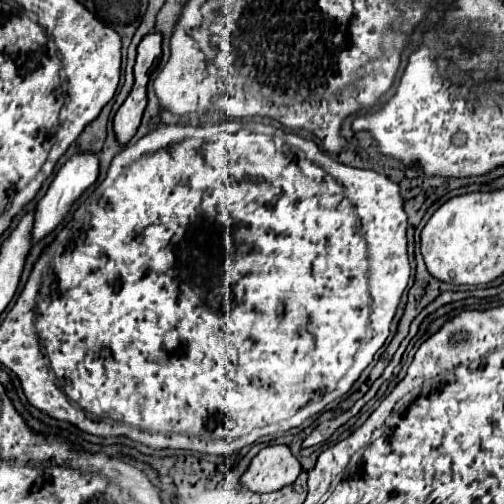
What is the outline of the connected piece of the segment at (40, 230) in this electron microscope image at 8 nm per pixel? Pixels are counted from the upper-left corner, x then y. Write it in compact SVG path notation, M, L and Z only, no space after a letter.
M79 152L75 156L71 156L61 170L57 172L55 180L51 182L47 194L37 202L37 210L35 210L35 226L33 226L33 242L45 238L49 232L53 232L57 228L57 224L63 222L63 218L67 216L71 204L87 190L95 184L99 176L99 156L93 152Z

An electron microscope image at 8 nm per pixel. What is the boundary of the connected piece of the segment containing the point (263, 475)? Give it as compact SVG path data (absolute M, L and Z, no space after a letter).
M267 446L251 460L241 484L251 492L265 494L293 484L299 474L301 464L287 446Z

